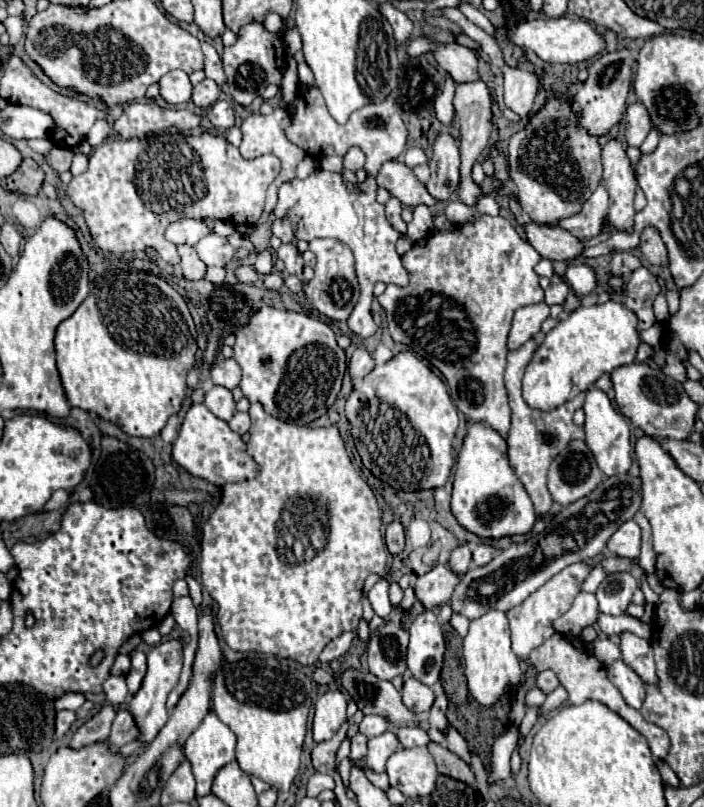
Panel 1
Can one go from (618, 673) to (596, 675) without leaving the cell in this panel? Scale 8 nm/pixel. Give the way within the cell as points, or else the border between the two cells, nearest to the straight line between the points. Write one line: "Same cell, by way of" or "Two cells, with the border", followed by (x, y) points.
Two cells, with the border (605, 667), (607, 677), (622, 693), (626, 704), (629, 704), (632, 708), (639, 709)

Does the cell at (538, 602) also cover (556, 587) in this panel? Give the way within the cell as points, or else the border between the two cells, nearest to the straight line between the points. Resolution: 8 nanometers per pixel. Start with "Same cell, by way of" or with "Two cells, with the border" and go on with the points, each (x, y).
Same cell, by way of (542, 596)

